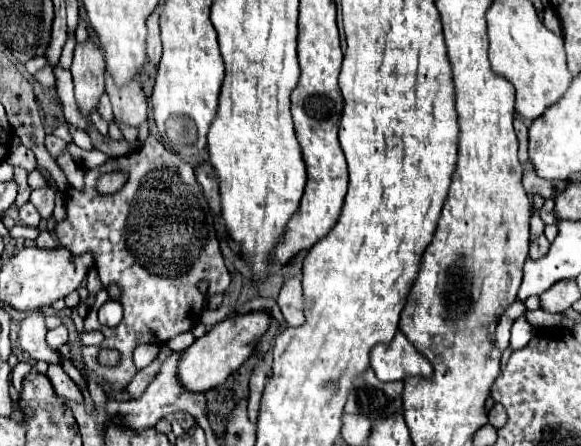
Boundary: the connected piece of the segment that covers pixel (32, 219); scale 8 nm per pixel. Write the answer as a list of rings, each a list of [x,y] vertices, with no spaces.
[[[25,203],[23,207],[19,207],[19,219],[27,227],[37,227],[41,221],[41,215],[37,213],[37,209],[31,203]]]

